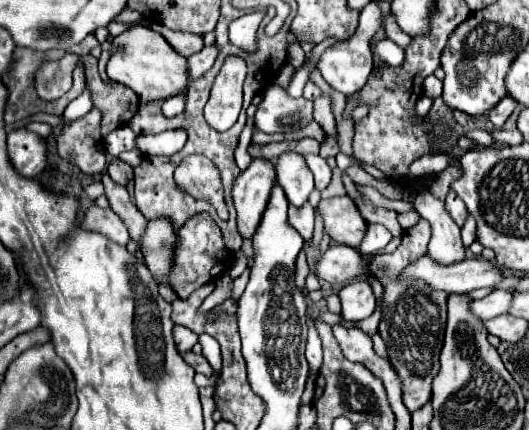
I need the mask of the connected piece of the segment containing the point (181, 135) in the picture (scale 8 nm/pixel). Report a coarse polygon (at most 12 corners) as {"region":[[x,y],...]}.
{"region":[[184,130],[138,136],[142,154],[172,156],[186,144]]}

